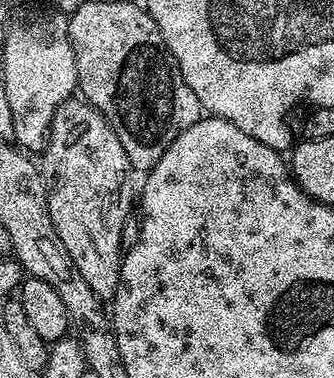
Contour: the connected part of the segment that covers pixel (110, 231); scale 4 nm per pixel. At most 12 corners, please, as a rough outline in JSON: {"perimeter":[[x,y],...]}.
{"perimeter":[[72,96],[43,156],[55,232],[102,300],[135,210],[127,152]]}

